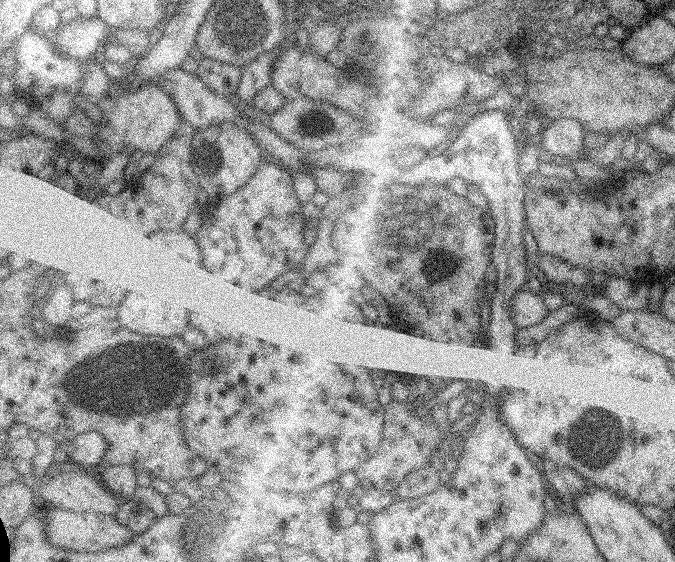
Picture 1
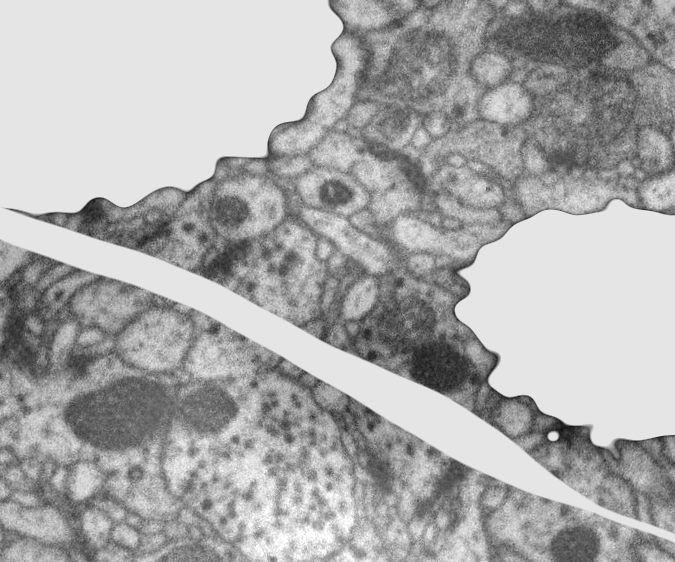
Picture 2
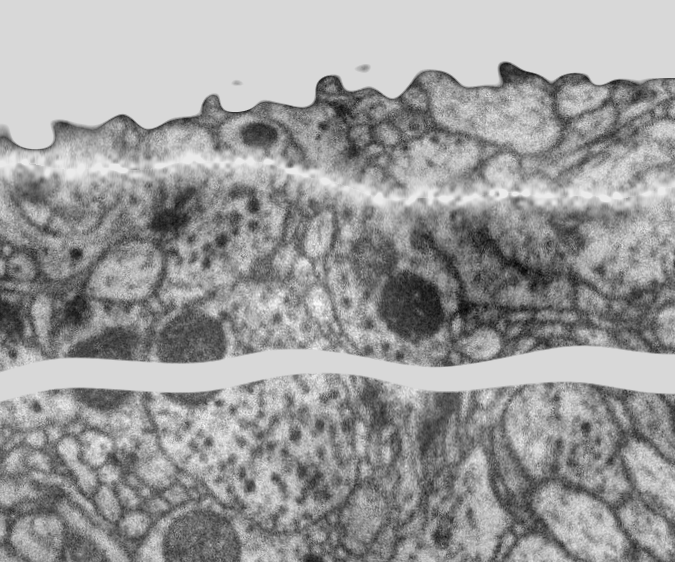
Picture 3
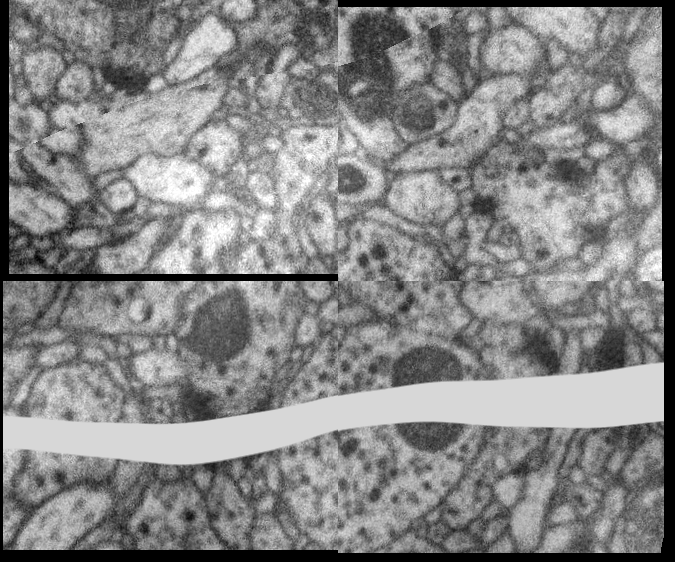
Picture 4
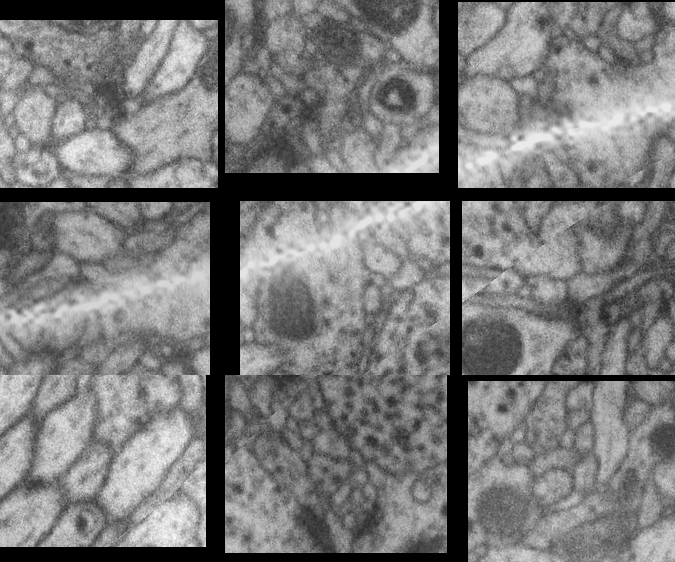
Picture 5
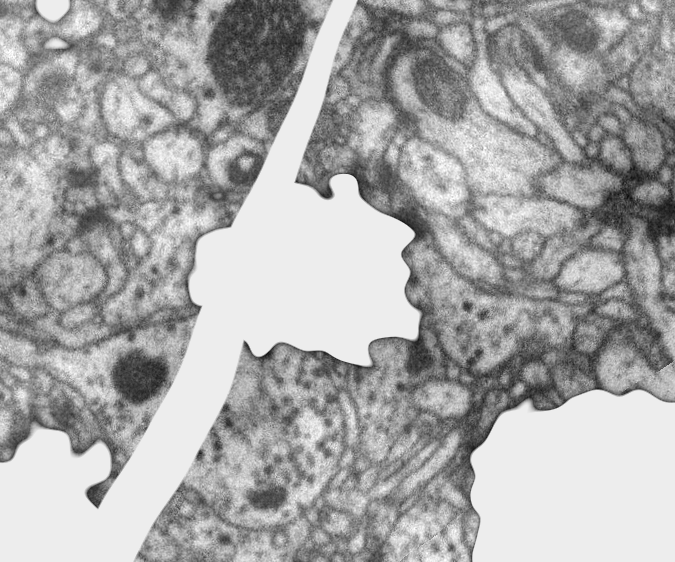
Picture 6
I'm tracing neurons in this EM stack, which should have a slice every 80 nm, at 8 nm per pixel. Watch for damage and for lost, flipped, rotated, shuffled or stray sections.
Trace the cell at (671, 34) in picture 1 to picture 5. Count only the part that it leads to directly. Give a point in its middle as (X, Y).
(94, 152)

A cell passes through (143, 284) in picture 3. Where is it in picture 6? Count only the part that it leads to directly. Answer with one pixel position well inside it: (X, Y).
(67, 279)

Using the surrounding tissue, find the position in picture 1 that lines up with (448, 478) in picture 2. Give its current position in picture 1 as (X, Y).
(477, 334)

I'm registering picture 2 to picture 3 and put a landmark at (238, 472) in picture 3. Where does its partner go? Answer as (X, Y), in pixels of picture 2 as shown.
(238, 507)

